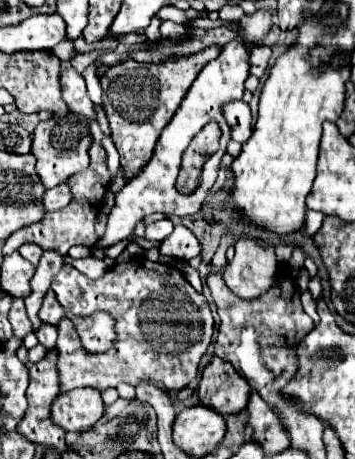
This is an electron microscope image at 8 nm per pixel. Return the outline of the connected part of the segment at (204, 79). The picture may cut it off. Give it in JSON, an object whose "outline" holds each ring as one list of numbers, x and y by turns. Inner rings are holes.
{"outline":[[230,42,222,48,220,56,212,62,208,62,204,66,204,70,198,74,198,78,194,80,192,88,188,90,186,98,182,100,180,108,176,110,174,118,170,120,170,124,164,128,158,144,156,144,156,150,154,150,154,156,152,160,144,166,144,170,140,172,140,176,136,176,134,180,130,180,118,194,116,194,116,204,108,216,108,228,104,232,104,236,96,242,96,248,110,248,114,244,118,244,120,240,126,240,136,224,140,220,144,220,146,216,150,214,176,214,176,216,192,216,196,214,202,204,204,204,204,198,206,194,210,192,210,188,214,186,218,176,218,170,220,170,220,160,222,156,226,154,226,144,230,140,230,128,226,124,226,120,222,118,222,106,226,102,234,102,234,100,242,100,242,94,244,94,244,82,248,78,248,50,242,42],[210,120,216,120,222,128,222,138,220,138,220,150,213,154,204,165,200,177,200,186,196,188,194,194,180,194,174,186,176,182,176,176,178,176,178,170,180,170,180,156,182,152,186,150,186,146,190,144,190,140,194,138,194,134,200,132,200,128,204,124,208,124]]}

